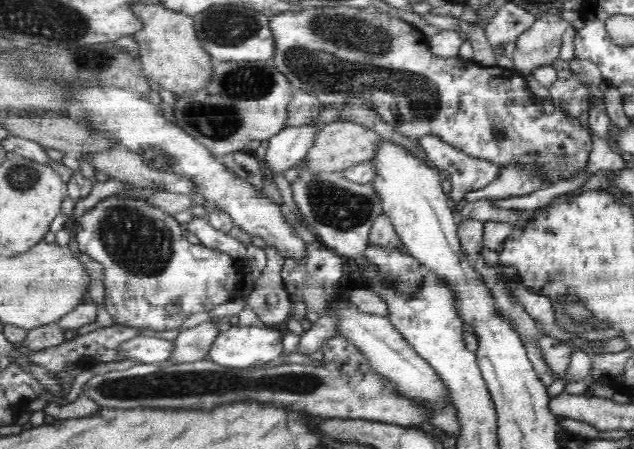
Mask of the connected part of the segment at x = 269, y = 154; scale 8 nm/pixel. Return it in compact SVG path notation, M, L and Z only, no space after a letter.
M322 124L314 126L289 126L284 128L279 134L271 136L267 140L266 162L263 163L264 171L278 173L293 168L295 164L305 159L315 134L319 133Z

